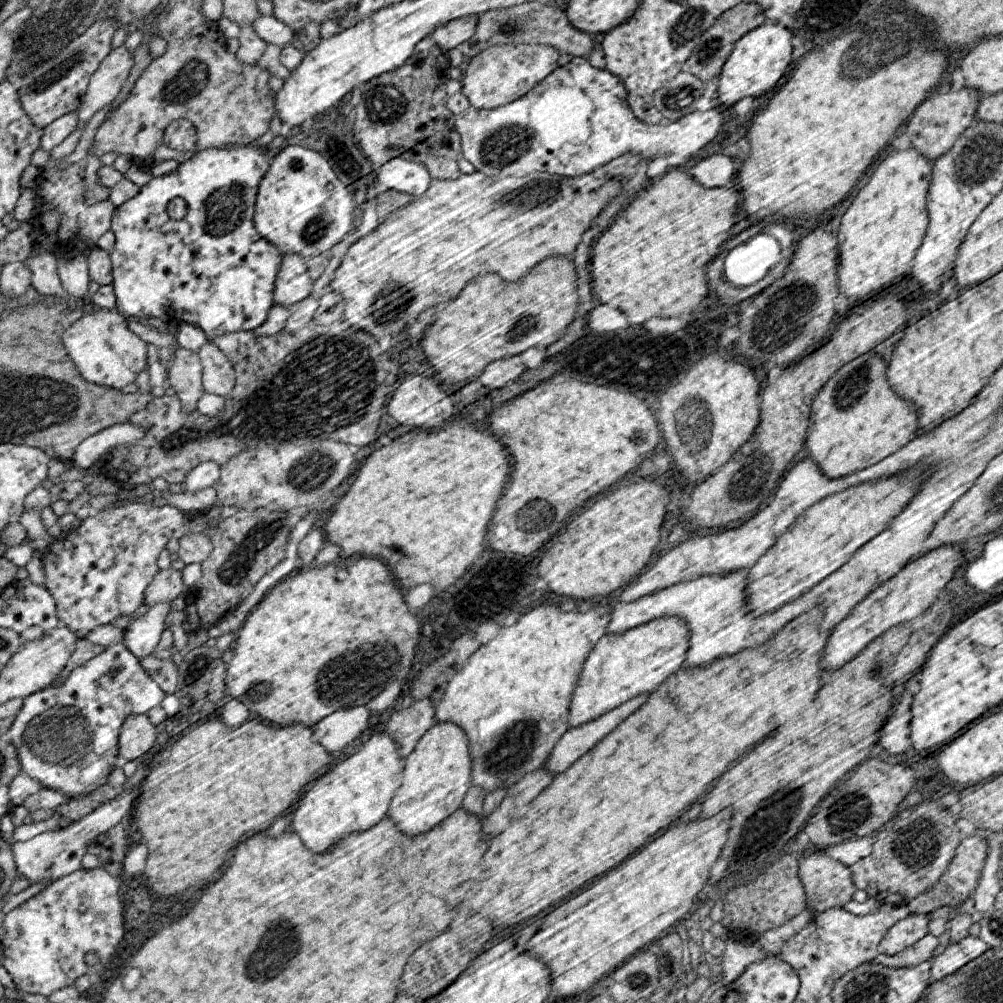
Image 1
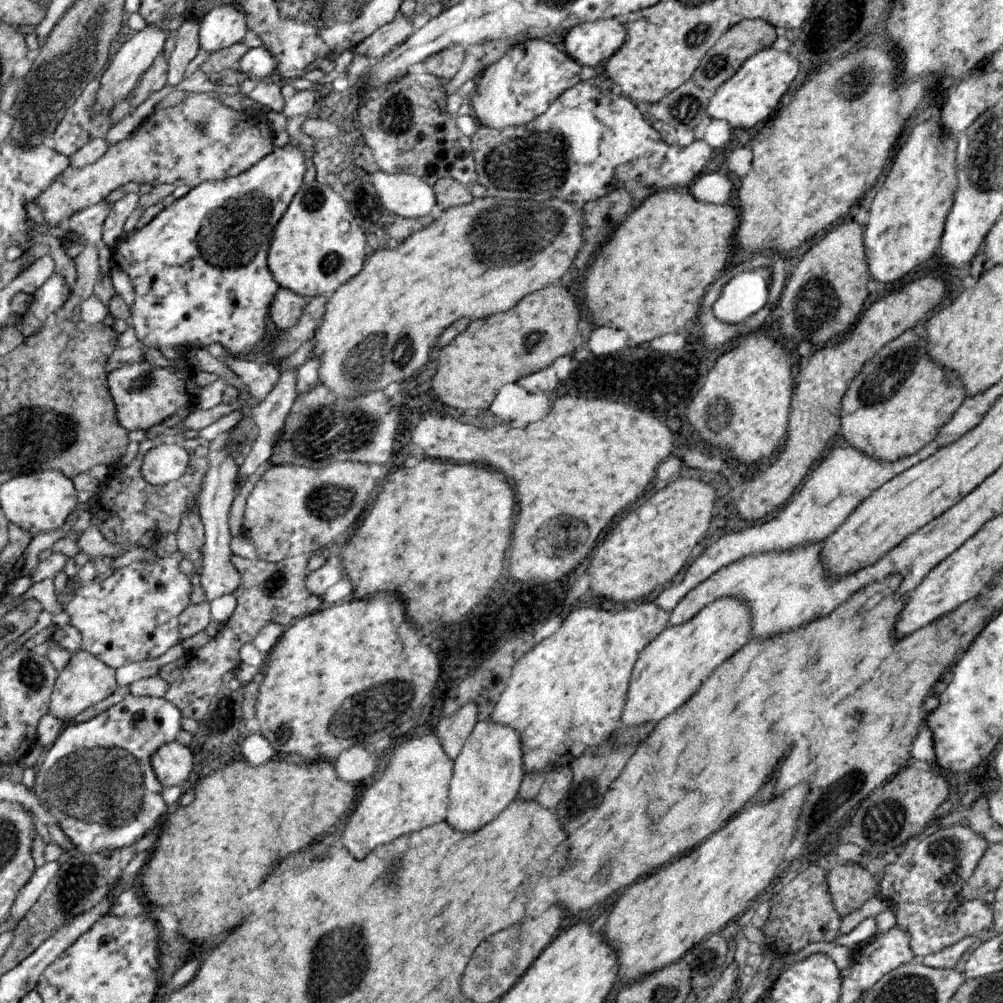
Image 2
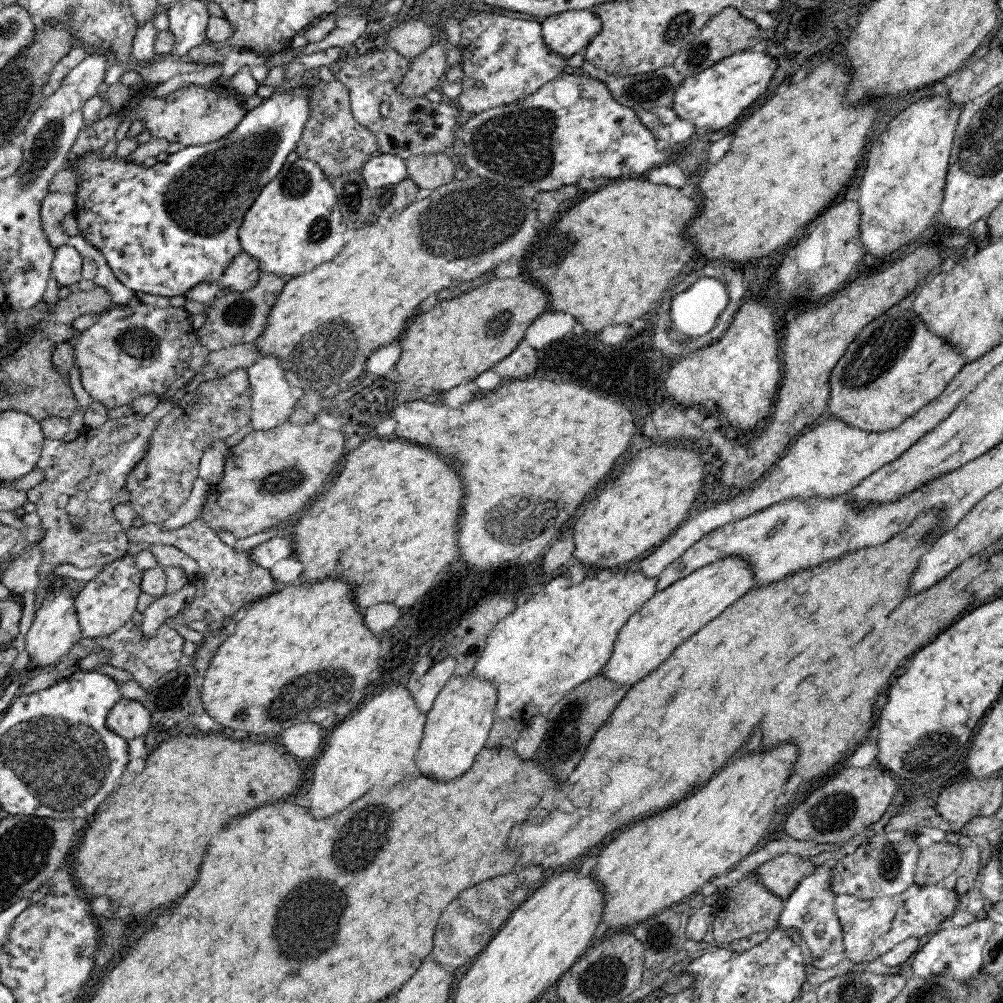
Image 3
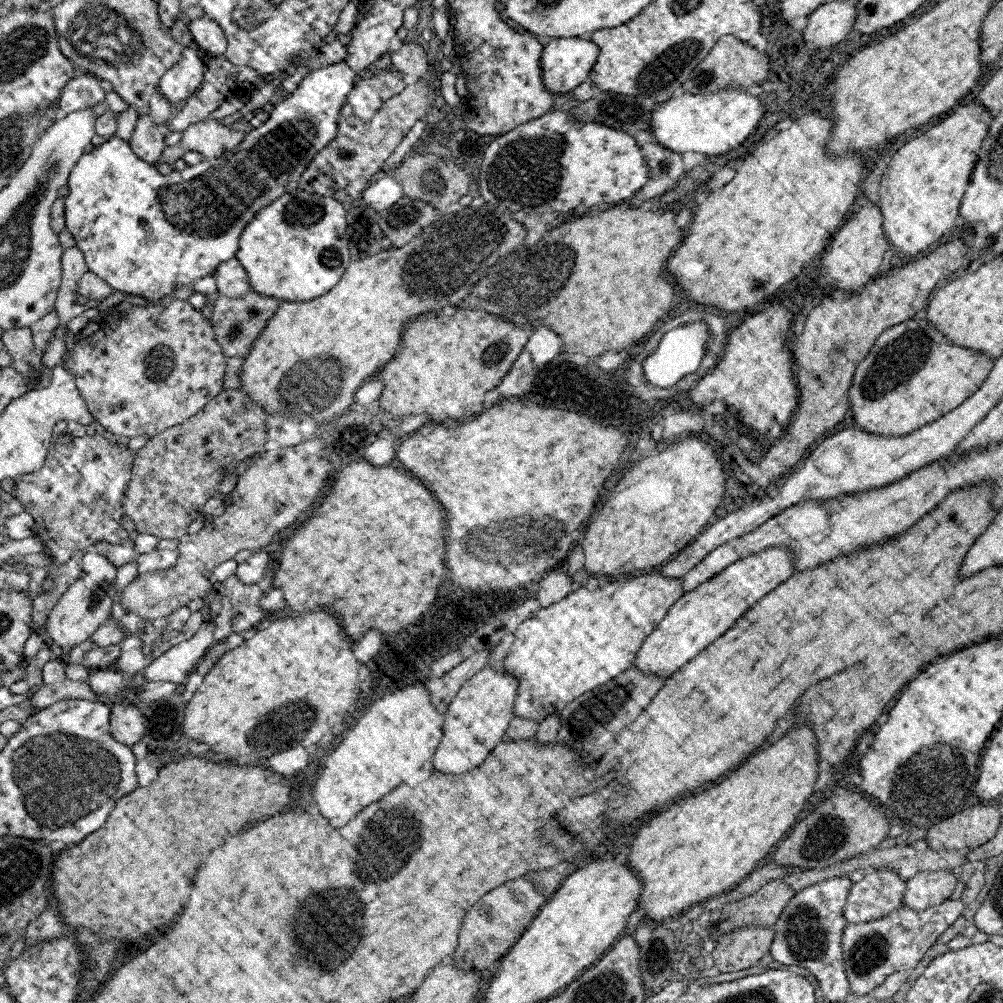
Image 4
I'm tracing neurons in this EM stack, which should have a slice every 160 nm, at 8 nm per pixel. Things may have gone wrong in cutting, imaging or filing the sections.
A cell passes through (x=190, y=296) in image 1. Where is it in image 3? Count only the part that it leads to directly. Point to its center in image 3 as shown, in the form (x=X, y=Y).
(x=163, y=228)

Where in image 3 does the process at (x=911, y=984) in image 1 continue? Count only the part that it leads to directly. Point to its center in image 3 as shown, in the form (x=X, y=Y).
(x=854, y=997)

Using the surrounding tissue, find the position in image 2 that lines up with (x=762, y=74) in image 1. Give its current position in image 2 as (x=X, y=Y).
(x=775, y=85)

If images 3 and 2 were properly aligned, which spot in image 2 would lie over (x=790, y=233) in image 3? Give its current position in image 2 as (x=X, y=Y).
(x=809, y=243)

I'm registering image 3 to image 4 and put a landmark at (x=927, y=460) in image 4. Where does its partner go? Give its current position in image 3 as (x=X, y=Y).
(x=922, y=433)

